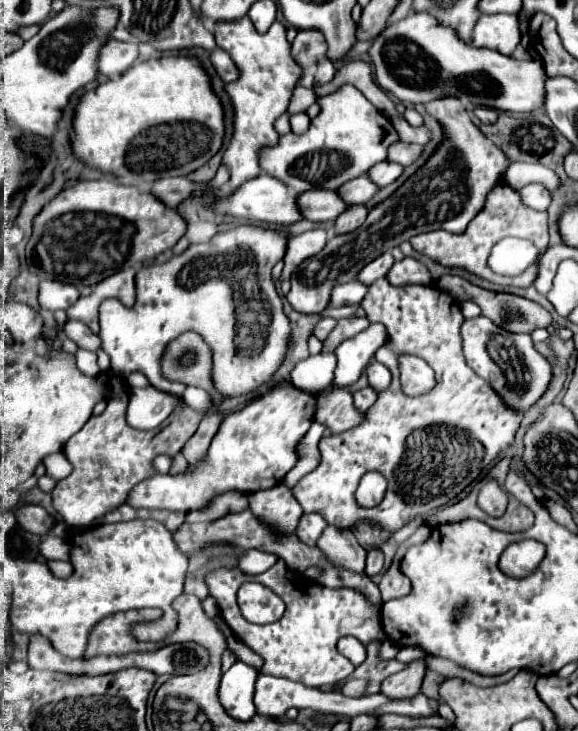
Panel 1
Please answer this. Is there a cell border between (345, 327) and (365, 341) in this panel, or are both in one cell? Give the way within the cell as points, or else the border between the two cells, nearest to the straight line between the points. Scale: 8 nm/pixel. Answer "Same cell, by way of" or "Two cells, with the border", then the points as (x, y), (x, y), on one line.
Two cells, with the border (333, 353), (344, 340), (353, 338), (361, 331), (368, 329), (371, 323)

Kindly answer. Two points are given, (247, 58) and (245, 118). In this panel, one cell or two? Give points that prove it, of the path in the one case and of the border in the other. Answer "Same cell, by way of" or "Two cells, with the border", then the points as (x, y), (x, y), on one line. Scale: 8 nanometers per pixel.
Same cell, by way of (242, 82), (243, 117)

